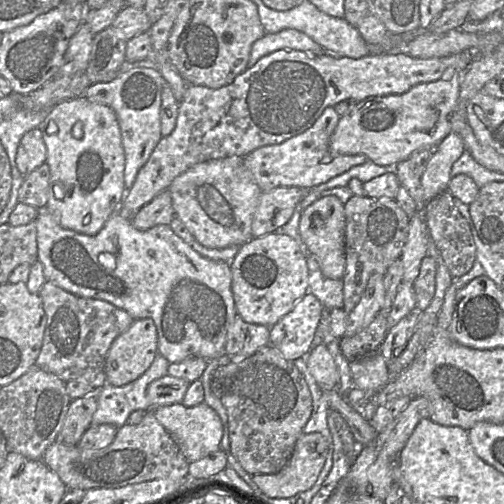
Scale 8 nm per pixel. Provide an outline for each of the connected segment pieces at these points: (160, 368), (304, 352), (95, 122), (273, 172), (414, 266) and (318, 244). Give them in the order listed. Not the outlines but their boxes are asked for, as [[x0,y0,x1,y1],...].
[[91,354,170,428],[270,294,323,361],[39,97,127,235],[243,107,368,192],[400,211,428,284],[299,196,345,280]]

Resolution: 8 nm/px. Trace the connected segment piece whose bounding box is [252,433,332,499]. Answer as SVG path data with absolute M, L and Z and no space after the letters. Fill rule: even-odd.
M320 433L302 434L294 447L286 466L276 474L260 474L252 477L253 483L269 498L291 498L312 488L331 450L332 437Z

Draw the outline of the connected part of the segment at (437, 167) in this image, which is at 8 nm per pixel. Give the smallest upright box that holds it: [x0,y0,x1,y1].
[420,132,464,203]

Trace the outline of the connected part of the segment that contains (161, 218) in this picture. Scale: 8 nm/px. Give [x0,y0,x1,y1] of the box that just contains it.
[132,191,174,230]

